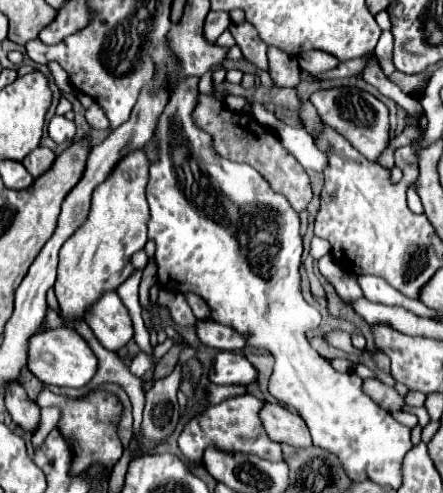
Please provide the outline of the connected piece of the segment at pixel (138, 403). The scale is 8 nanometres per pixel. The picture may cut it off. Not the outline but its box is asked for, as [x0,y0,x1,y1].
[47,321,145,430]

